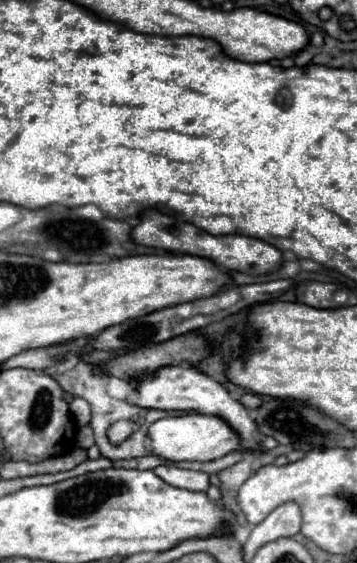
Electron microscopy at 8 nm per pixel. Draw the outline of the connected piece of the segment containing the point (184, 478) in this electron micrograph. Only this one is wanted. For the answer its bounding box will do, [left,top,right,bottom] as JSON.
[153,465,211,491]

